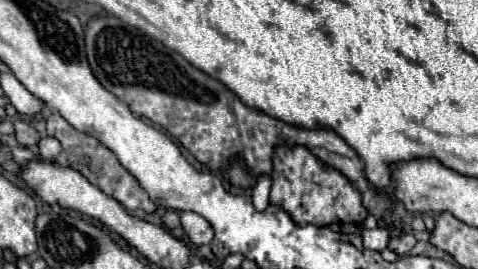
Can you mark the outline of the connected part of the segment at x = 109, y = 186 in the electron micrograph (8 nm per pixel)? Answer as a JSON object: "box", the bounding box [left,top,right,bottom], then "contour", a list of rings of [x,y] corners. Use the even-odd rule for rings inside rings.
{"box":[47,112,157,212],"contour":[[[51,112],[51,116],[47,118],[47,134],[51,138],[57,138],[61,142],[61,152],[55,158],[55,162],[59,166],[69,166],[77,172],[81,172],[85,178],[89,178],[89,182],[93,182],[95,186],[99,186],[105,194],[109,194],[111,198],[115,198],[121,206],[125,206],[127,210],[145,210],[155,212],[157,206],[149,200],[147,192],[139,186],[139,182],[119,164],[119,160],[115,158],[115,154],[111,150],[107,150],[99,140],[95,140],[93,136],[87,136],[83,132],[77,132],[59,112]]]}

